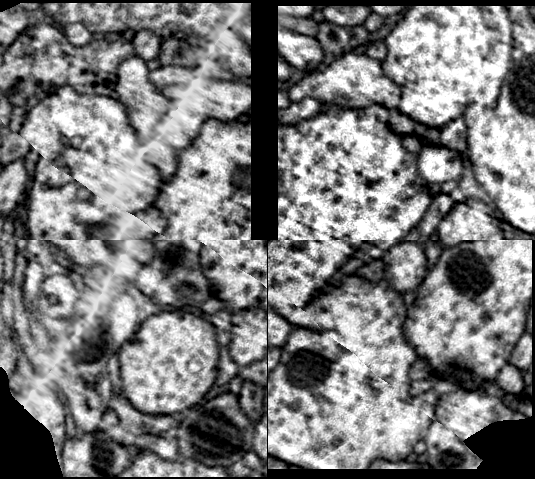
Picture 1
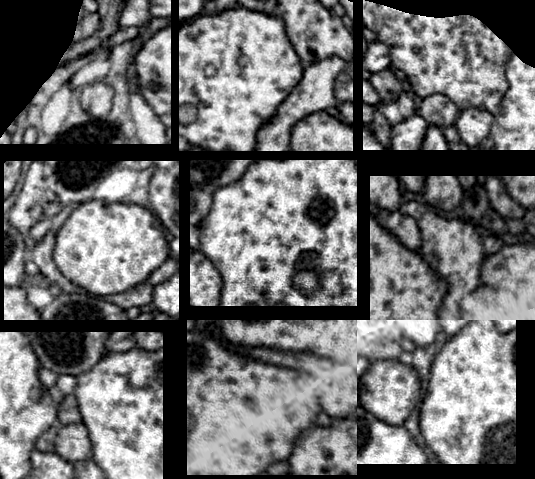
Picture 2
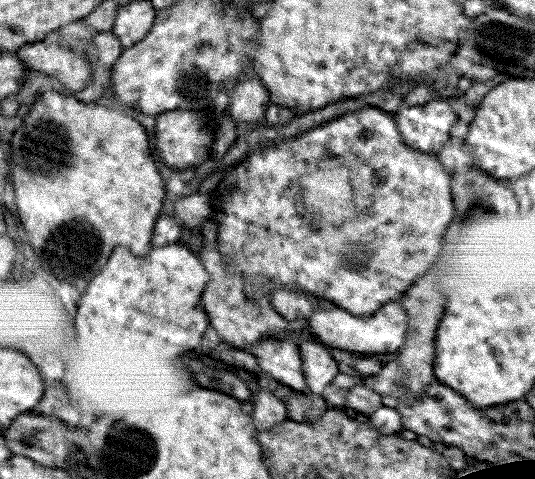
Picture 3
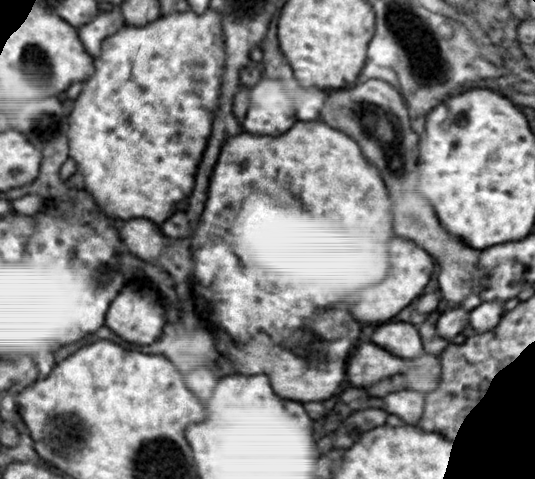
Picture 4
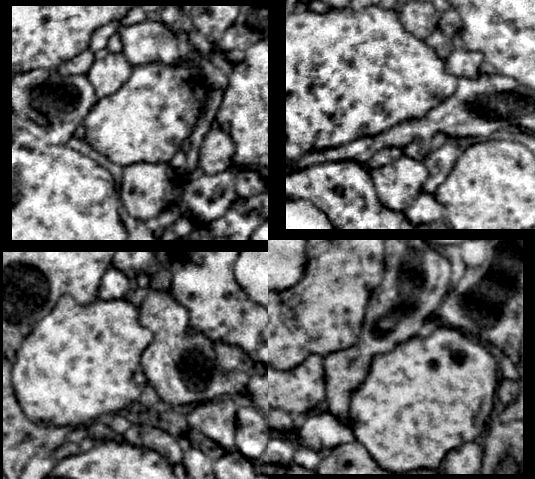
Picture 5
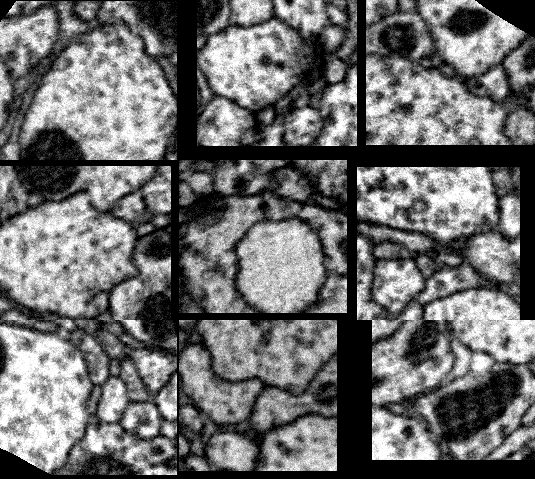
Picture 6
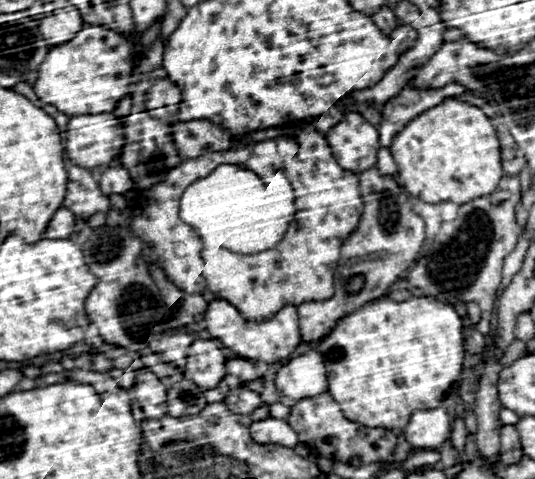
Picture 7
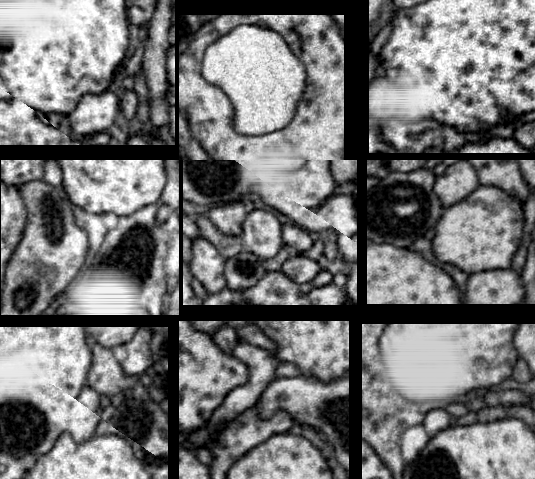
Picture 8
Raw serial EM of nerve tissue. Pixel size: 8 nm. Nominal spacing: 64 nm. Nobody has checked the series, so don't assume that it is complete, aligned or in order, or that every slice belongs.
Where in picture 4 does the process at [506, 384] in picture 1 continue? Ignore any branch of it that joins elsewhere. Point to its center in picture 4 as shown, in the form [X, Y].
[0, 207]

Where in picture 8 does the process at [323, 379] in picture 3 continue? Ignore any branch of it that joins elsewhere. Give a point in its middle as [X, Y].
[263, 234]

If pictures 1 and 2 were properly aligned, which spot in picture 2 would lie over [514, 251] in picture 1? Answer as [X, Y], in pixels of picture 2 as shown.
[399, 458]

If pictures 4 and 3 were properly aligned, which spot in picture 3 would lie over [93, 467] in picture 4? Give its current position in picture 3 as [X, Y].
[34, 190]

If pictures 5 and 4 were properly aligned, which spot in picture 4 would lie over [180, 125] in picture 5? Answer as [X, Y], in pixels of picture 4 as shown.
[97, 253]

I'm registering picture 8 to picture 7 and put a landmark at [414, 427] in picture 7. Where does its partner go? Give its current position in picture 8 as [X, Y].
[85, 110]

